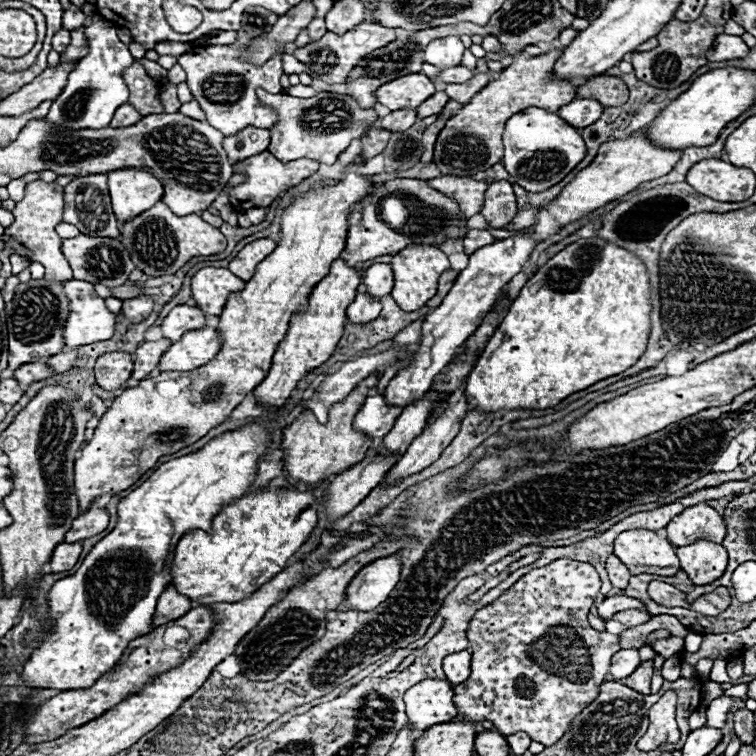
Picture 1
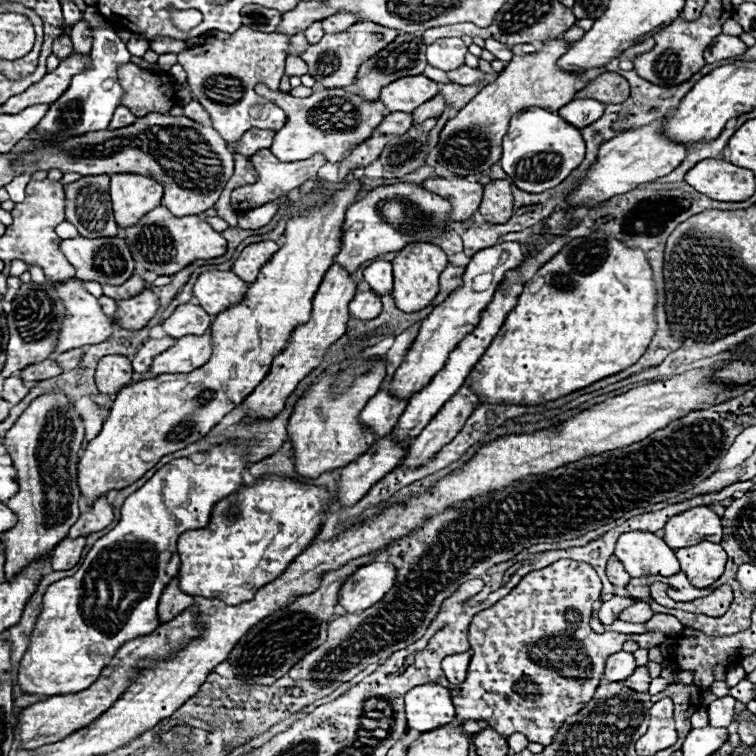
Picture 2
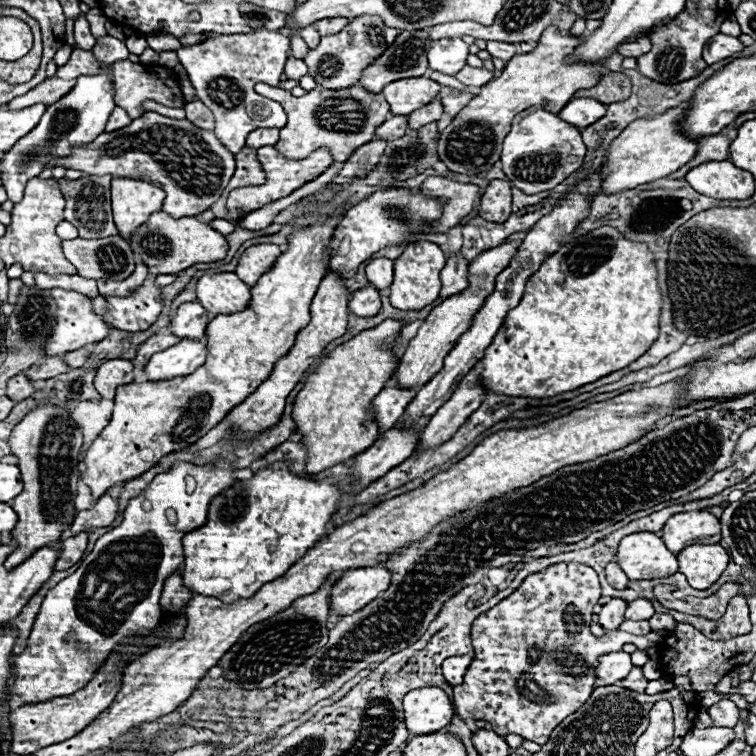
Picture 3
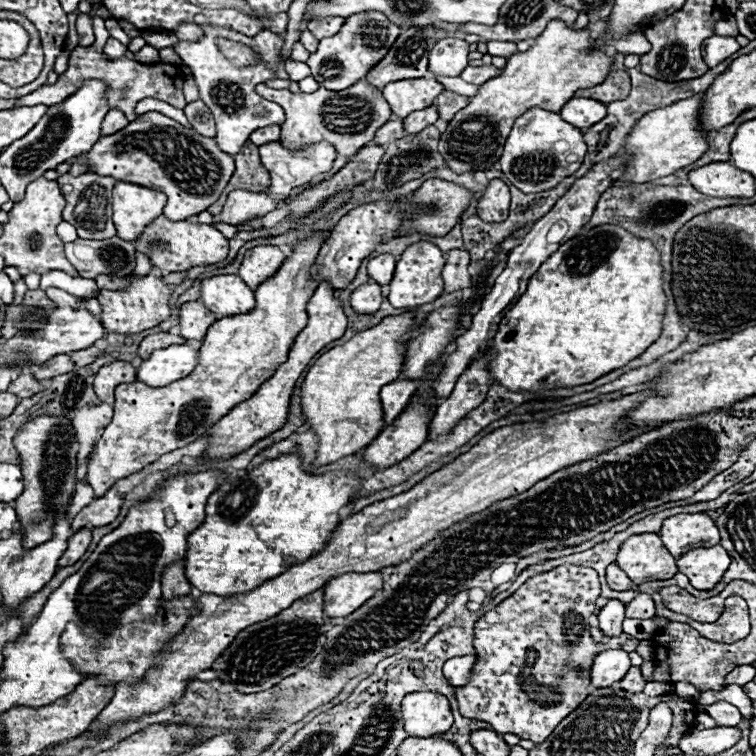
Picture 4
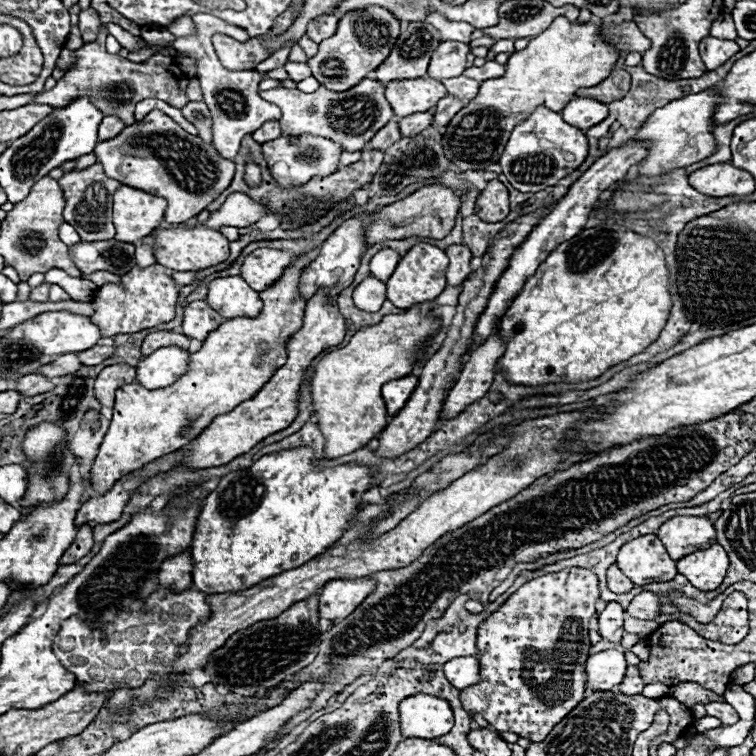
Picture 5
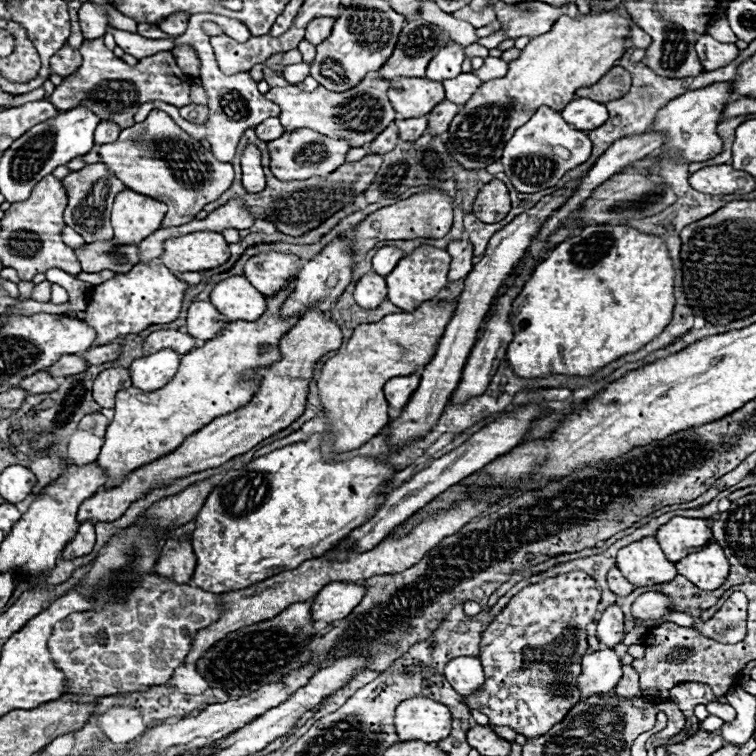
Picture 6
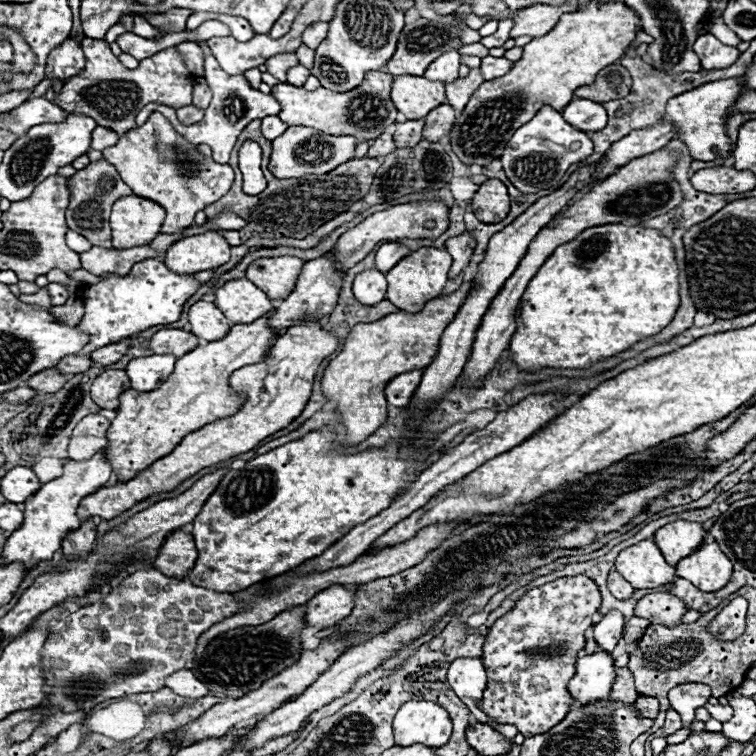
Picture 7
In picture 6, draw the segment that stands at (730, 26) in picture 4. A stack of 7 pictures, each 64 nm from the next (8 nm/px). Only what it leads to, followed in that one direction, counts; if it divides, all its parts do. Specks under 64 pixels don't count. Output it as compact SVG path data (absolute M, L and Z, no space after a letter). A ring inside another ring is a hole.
M716 18L716 20L710 24L708 34L714 36L716 40L722 40L722 42L732 42L732 44L736 44L736 40L738 40L738 38L734 36L734 32L730 30L730 24L728 24L726 18Z

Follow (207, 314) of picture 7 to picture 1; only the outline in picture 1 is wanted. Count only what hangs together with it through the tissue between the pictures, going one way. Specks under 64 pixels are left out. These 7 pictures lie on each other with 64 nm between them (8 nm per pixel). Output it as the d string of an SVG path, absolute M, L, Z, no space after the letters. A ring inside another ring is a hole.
M180 304L164 318L164 322L160 326L162 326L164 338L174 342L174 340L180 340L184 332L204 328L206 326L206 314L196 306Z

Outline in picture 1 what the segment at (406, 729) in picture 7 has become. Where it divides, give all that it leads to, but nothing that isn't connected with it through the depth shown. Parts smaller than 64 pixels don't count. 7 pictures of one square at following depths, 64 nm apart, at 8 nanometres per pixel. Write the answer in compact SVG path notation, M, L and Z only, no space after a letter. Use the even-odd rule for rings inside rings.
M422 680L404 694L406 714L414 728L426 730L456 716L452 704L452 686L448 680Z

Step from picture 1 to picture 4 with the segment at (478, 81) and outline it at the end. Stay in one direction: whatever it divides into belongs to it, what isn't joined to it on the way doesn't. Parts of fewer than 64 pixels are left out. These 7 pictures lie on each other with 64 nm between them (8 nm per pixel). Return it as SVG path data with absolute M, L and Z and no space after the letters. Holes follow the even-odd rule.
M444 90L442 96L438 96L438 100L436 100L440 120L450 122L450 120L454 118L454 114L456 114L458 110L462 110L468 102L470 102L470 98L466 98L466 96L458 96L458 94L454 94L454 92Z

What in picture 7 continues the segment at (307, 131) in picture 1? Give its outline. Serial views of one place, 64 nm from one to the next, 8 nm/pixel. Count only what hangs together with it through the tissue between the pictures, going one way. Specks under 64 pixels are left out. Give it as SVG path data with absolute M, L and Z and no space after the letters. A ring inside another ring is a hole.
M372 70L364 76L364 82L350 92L332 92L328 88L308 92L292 84L278 84L272 88L272 96L282 104L282 112L278 116L288 126L310 126L322 132L330 132L334 136L350 134L356 136L358 142L364 142L378 138L386 126L396 122L398 110L390 100L392 82L394 76L388 76L388 72Z

